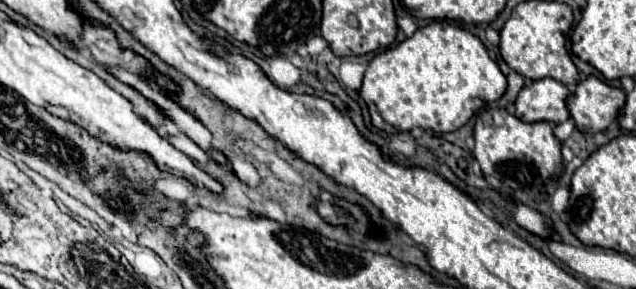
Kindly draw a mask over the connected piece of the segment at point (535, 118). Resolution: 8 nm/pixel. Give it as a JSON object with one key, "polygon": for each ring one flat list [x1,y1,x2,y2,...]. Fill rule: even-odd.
{"polygon":[[552,78,536,80,520,90,516,98,516,116,524,122,566,122,570,118,566,108,568,96,570,90,566,84]]}

